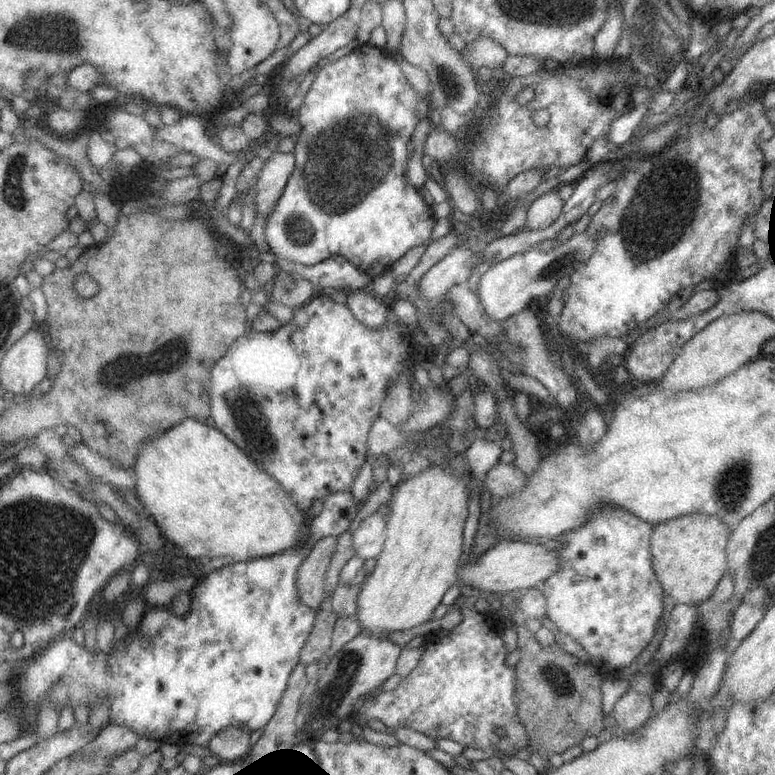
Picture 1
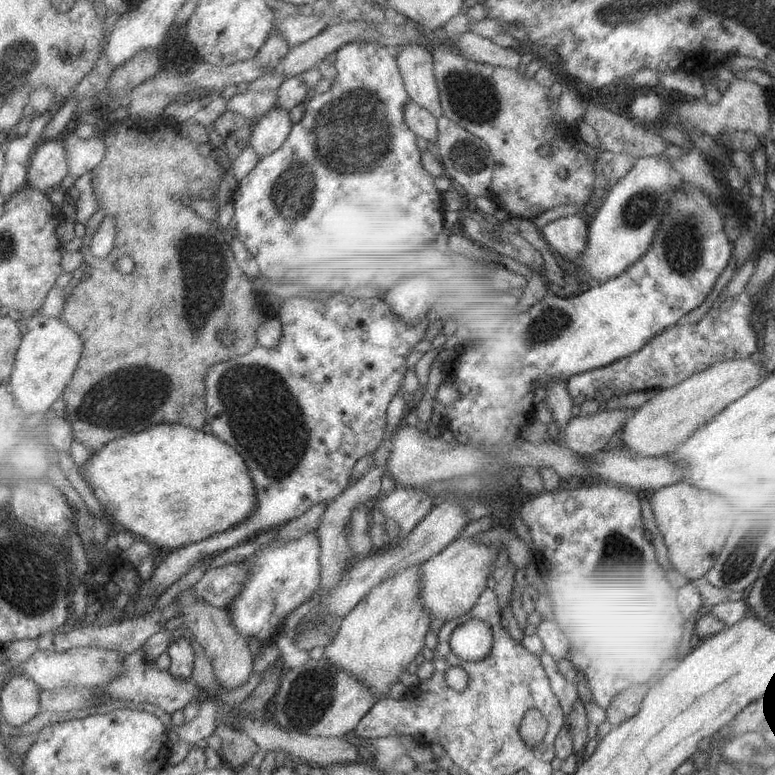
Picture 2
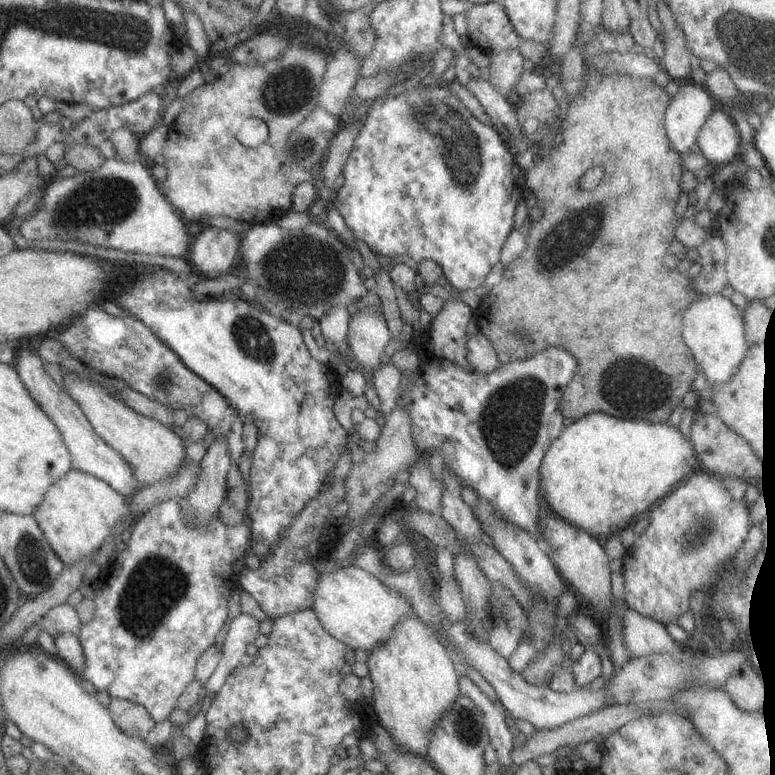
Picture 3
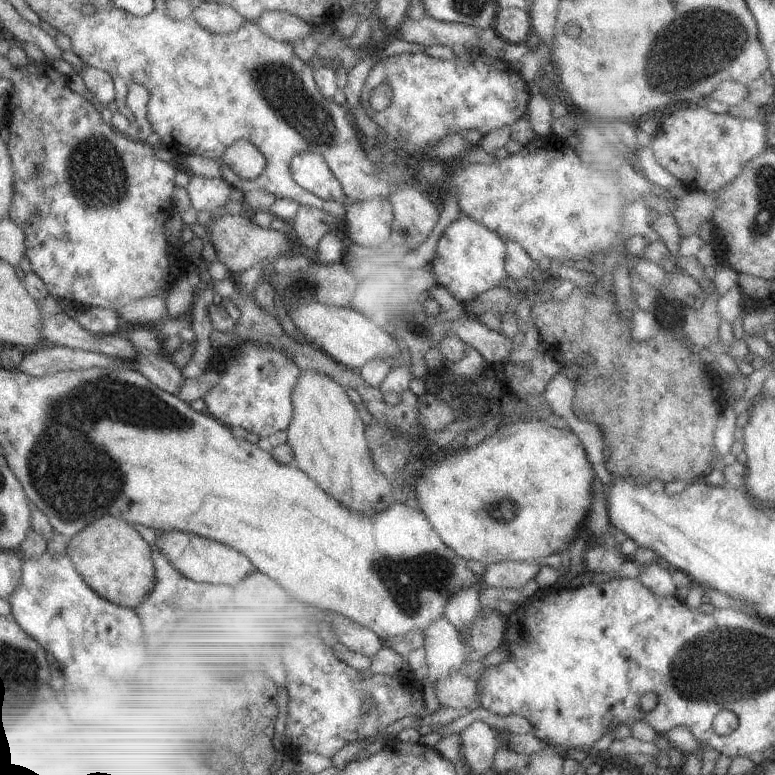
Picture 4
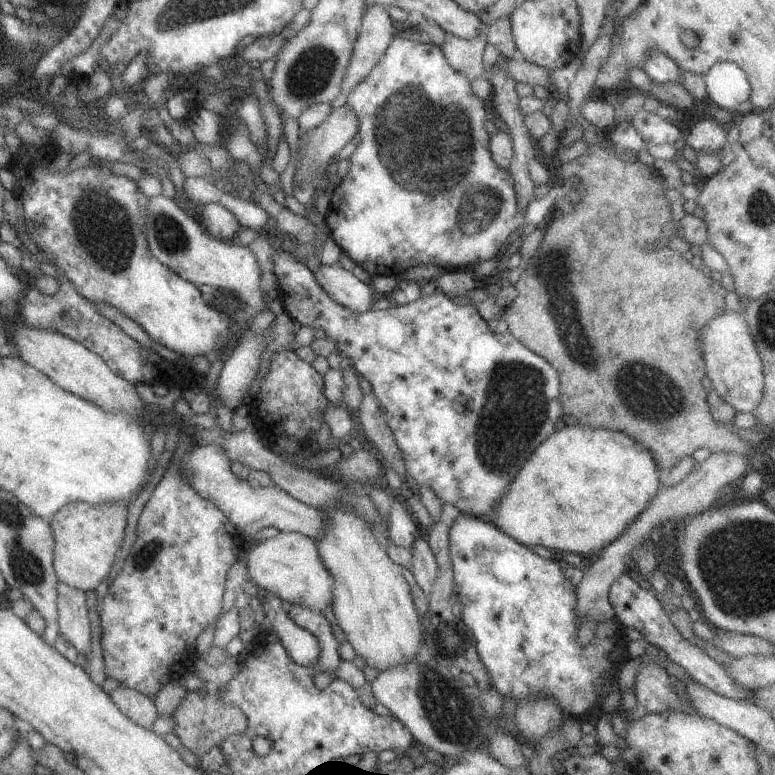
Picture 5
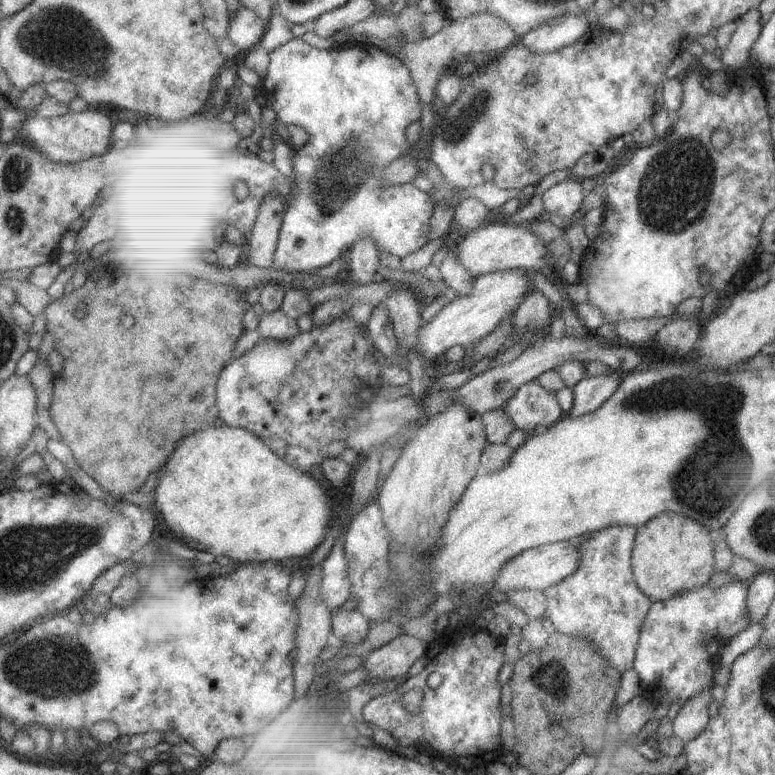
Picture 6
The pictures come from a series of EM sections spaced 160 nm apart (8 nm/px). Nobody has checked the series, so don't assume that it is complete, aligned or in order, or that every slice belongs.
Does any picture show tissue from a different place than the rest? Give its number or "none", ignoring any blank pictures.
none

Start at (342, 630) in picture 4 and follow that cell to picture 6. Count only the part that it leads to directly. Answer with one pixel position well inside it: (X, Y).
(391, 662)

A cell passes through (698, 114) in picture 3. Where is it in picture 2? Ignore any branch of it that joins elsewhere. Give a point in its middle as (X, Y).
(83, 155)

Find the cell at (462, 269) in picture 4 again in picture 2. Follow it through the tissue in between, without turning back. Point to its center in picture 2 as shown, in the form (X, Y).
(345, 186)

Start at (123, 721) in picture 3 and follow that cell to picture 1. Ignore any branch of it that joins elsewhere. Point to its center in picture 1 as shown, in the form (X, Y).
(633, 709)

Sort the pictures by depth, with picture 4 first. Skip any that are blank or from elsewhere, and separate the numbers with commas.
4, 6, 1, 5, 2, 3

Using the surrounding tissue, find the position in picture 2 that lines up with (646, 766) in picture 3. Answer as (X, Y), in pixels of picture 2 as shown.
(135, 749)

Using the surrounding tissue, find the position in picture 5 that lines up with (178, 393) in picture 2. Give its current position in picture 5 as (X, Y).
(588, 386)

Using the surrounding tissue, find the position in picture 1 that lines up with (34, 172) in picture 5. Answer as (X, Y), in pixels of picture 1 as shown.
(731, 175)

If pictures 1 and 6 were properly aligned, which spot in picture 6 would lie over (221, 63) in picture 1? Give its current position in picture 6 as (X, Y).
(205, 64)

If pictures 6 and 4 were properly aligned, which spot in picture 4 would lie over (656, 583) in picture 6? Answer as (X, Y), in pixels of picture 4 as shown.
(118, 583)

